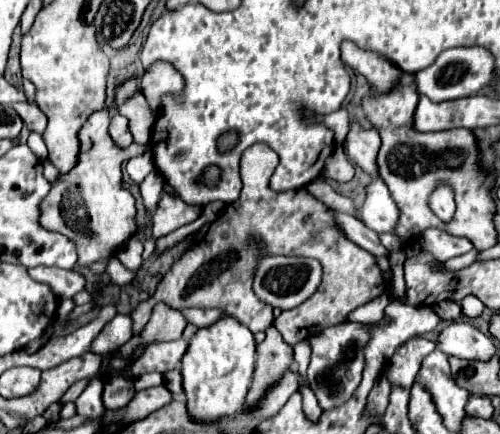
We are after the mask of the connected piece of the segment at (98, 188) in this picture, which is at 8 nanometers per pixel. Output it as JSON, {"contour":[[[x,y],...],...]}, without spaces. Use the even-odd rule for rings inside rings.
{"contour":[[[105,110],[95,112],[79,132],[81,154],[79,164],[55,184],[49,196],[41,202],[41,226],[55,230],[71,238],[77,246],[77,266],[87,266],[97,260],[109,260],[117,248],[135,234],[135,198],[121,186],[123,182],[122,163],[124,159],[144,154],[149,144],[133,142],[125,150],[117,146],[107,132],[109,114]],[[81,202],[87,212],[87,232],[81,232]]]}

